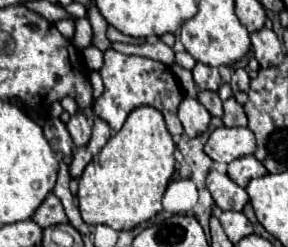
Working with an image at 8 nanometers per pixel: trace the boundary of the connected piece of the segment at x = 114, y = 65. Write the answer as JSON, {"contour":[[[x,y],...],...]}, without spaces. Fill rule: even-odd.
{"contour":[[[108,48],[104,52],[104,66],[100,68],[100,76],[104,82],[104,92],[102,96],[96,100],[94,104],[94,112],[98,118],[104,118],[104,122],[108,122],[108,126],[118,132],[126,120],[126,116],[138,108],[138,106],[152,106],[156,110],[160,110],[166,118],[166,126],[168,132],[172,136],[182,136],[182,124],[176,116],[176,110],[184,98],[184,92],[176,80],[176,76],[172,74],[172,70],[158,62],[158,60],[150,60],[150,58],[142,58],[142,56],[126,56],[120,54],[112,48]]]}

